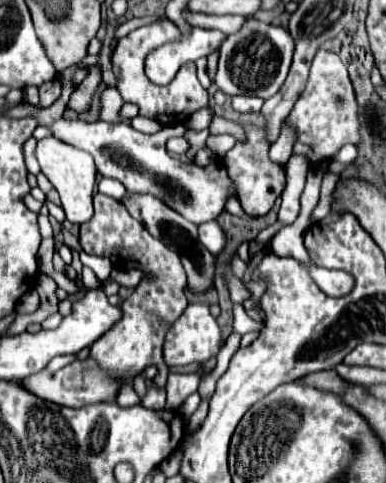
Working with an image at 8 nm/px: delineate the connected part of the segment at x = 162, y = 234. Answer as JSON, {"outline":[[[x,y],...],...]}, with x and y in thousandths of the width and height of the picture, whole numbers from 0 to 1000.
{"outline":[[[329,395],[329,404],[313,412],[313,420],[329,429],[334,445],[360,453],[396,491],[417,495],[427,507],[438,507],[443,516],[469,524],[469,545],[479,553],[484,586],[490,586],[495,602],[536,602],[552,590],[557,532],[536,516],[526,516],[526,507],[516,507],[510,466],[500,466],[469,441],[453,441],[453,433],[433,429],[422,416],[412,416],[407,408],[391,408],[386,400],[339,400],[339,395]]]}

